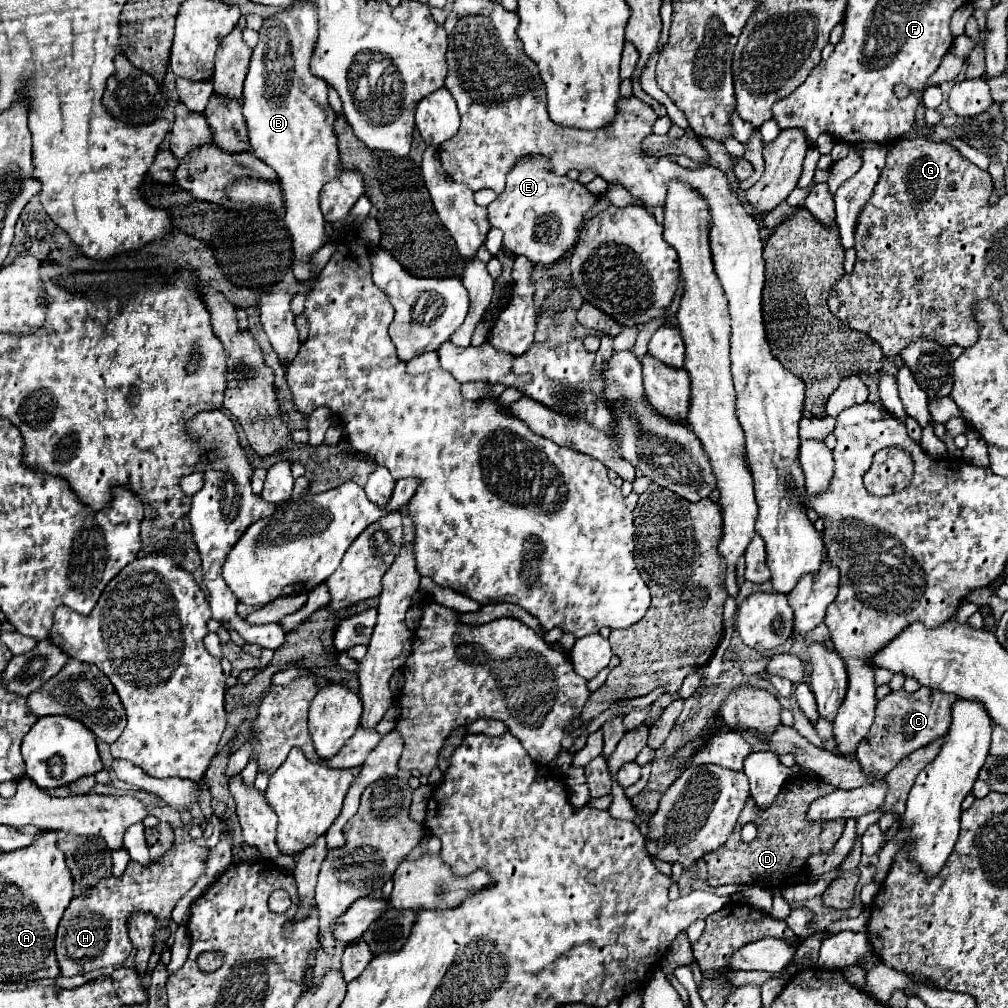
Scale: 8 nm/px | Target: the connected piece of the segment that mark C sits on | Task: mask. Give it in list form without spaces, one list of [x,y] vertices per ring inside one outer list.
[[[920,687],[916,693],[906,693],[904,689],[892,691],[882,701],[878,701],[874,725],[870,727],[870,733],[860,743],[856,753],[858,763],[862,765],[862,769],[866,769],[866,773],[870,773],[872,781],[880,781],[888,771],[896,767],[896,763],[900,763],[912,751],[926,747],[938,737],[944,737],[950,729],[950,707],[954,701],[954,695],[930,687]]]

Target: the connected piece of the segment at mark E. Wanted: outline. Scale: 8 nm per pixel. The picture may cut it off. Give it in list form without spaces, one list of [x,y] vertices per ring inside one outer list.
[[[546,157],[522,159],[508,173],[504,193],[488,205],[490,225],[504,233],[504,249],[514,255],[528,257],[534,265],[548,265],[562,257],[574,245],[576,229],[584,213],[596,203],[596,195],[588,193],[586,185],[550,173]]]

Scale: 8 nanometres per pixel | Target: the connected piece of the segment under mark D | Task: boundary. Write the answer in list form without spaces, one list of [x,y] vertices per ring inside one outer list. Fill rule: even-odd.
[[[798,775],[784,783],[776,801],[764,811],[760,811],[750,797],[746,801],[746,807],[740,813],[740,819],[728,843],[704,857],[708,865],[708,885],[720,887],[728,883],[740,883],[740,885],[760,885],[760,887],[774,889],[774,887],[784,887],[788,881],[796,877],[802,877],[806,859],[814,853],[830,851],[844,831],[846,823],[842,819],[824,821],[824,823],[810,823],[806,819],[806,811],[810,803],[826,793],[832,793],[834,789],[836,787],[824,783],[820,777]],[[746,823],[754,823],[758,829],[754,841],[750,843],[742,841],[742,827]]]

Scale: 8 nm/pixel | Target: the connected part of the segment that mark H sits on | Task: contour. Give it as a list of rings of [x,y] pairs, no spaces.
[[[184,843],[172,847],[162,861],[140,865],[130,861],[120,877],[108,877],[94,887],[74,897],[58,925],[56,933],[56,957],[64,977],[86,975],[94,969],[122,965],[132,953],[134,945],[128,937],[128,919],[132,913],[152,913],[156,917],[156,941],[170,937],[170,913],[178,899],[192,889],[196,879],[204,873],[208,849],[196,843]]]

